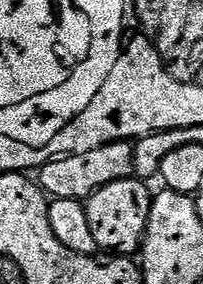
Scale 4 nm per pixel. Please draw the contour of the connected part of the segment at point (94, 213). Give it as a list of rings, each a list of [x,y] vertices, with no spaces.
[[[134,176],[125,180],[113,180],[113,184],[105,184],[91,197],[86,199],[89,229],[93,232],[93,240],[100,251],[111,256],[135,256],[140,253],[143,237],[149,224],[149,212],[153,190],[146,181]]]

